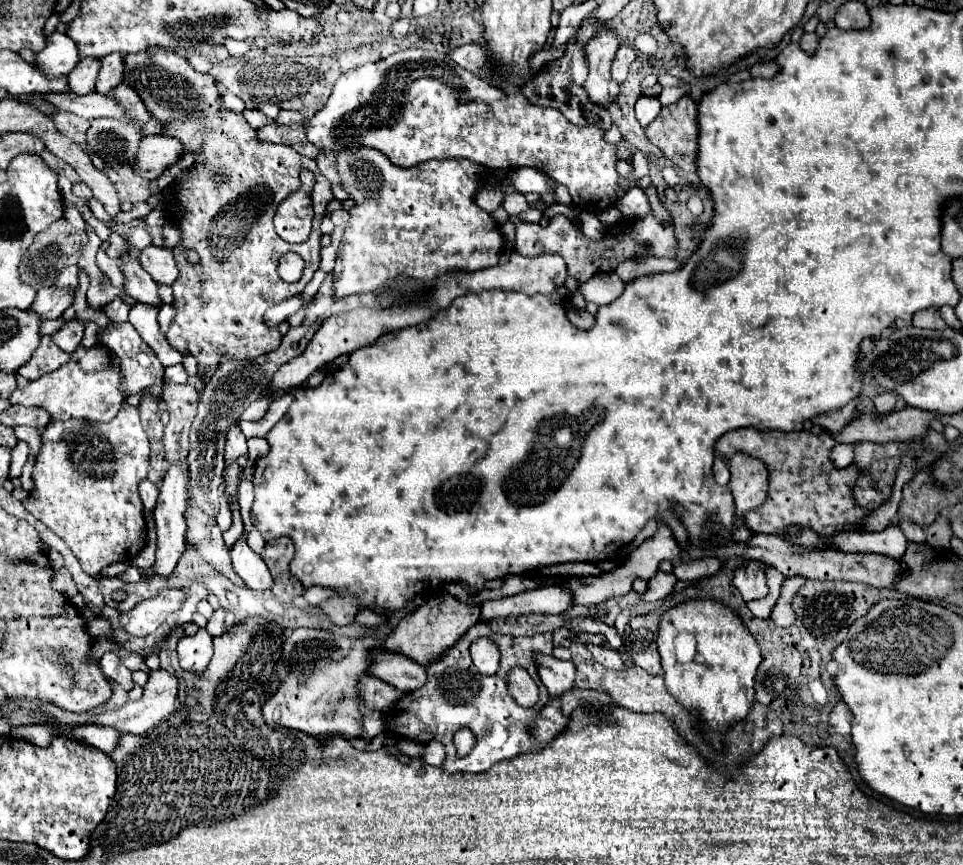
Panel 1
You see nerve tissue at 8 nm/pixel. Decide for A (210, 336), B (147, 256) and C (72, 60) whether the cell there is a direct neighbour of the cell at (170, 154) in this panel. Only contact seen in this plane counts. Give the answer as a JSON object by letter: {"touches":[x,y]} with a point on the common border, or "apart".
{"A":{"touches":[177,138]},"B":"apart","C":"apart"}

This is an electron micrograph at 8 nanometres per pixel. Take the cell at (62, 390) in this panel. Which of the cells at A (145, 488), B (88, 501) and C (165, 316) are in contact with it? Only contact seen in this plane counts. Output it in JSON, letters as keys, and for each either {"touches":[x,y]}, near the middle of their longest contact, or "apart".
{"A":"apart","B":{"touches":[91,421]},"C":"apart"}

